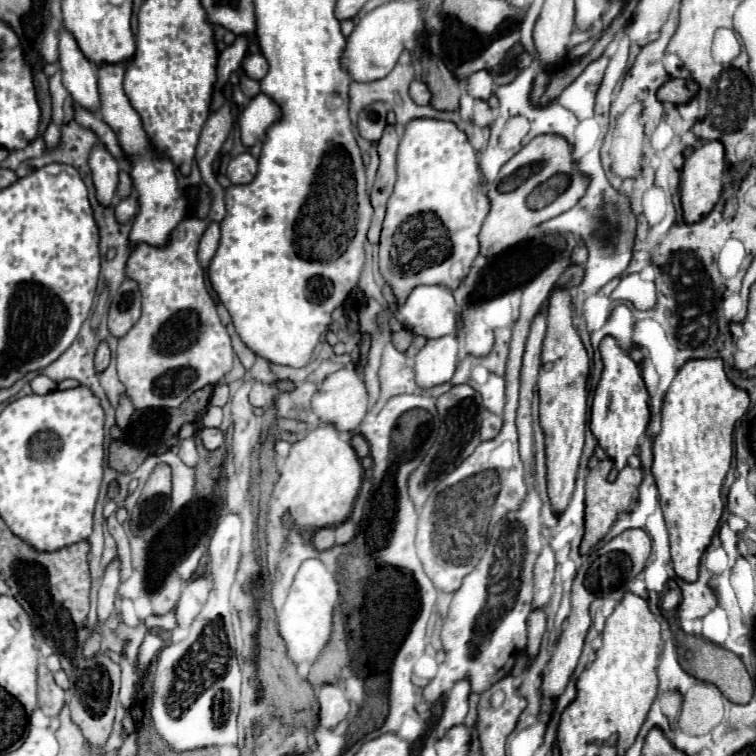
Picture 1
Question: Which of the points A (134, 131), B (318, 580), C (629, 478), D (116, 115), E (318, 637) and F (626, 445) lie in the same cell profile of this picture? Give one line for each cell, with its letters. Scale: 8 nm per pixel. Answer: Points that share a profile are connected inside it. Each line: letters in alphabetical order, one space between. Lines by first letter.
A D
B E
C
F

